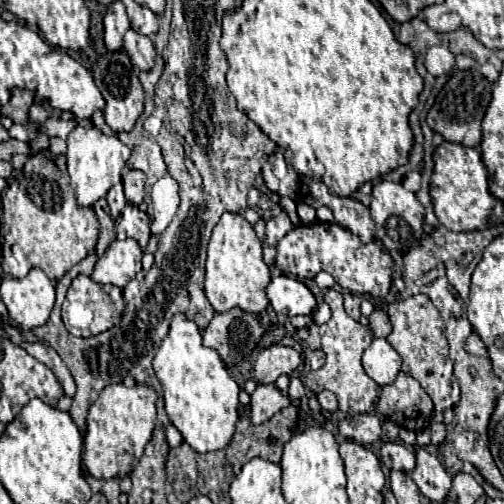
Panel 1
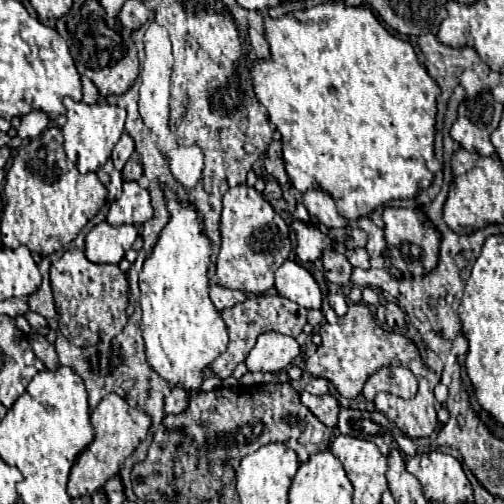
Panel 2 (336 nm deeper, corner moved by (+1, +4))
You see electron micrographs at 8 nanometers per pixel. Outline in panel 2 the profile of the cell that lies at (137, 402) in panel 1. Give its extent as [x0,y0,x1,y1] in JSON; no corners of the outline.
[67,393,151,497]

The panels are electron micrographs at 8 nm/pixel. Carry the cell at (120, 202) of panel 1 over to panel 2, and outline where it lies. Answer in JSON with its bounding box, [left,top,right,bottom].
[111,133,133,171]

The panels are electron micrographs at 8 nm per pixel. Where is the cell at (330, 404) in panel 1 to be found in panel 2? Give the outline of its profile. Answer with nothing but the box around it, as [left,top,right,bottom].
[305,377,329,395]

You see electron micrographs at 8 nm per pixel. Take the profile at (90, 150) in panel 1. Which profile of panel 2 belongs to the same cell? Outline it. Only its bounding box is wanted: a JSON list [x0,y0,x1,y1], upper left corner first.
[63,97,125,173]

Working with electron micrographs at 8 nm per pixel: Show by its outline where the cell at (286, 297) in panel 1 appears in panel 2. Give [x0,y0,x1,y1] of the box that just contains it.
[275,261,321,309]

